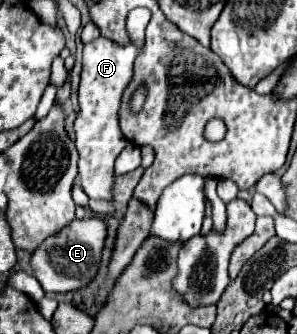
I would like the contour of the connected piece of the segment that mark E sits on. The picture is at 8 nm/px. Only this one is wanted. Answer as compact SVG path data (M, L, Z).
M88 216L84 220L70 222L64 234L56 234L56 238L48 238L48 242L42 242L36 254L32 254L30 264L44 292L74 292L88 286L96 278L100 268L106 230L108 226L104 220L100 220L98 216Z

